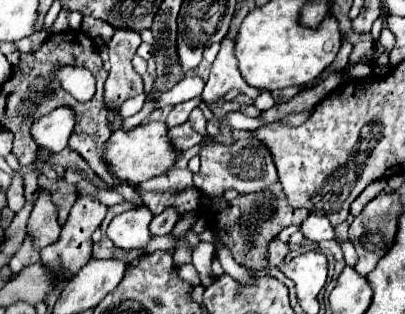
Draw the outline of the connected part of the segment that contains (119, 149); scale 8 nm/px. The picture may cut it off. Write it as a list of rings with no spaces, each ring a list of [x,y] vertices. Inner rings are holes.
[[[145,122],[131,132],[117,130],[111,134],[107,142],[105,160],[111,166],[111,172],[119,180],[129,180],[131,184],[141,184],[145,180],[151,180],[155,176],[165,174],[181,156],[181,150],[177,150],[169,140],[169,128],[165,122]]]

